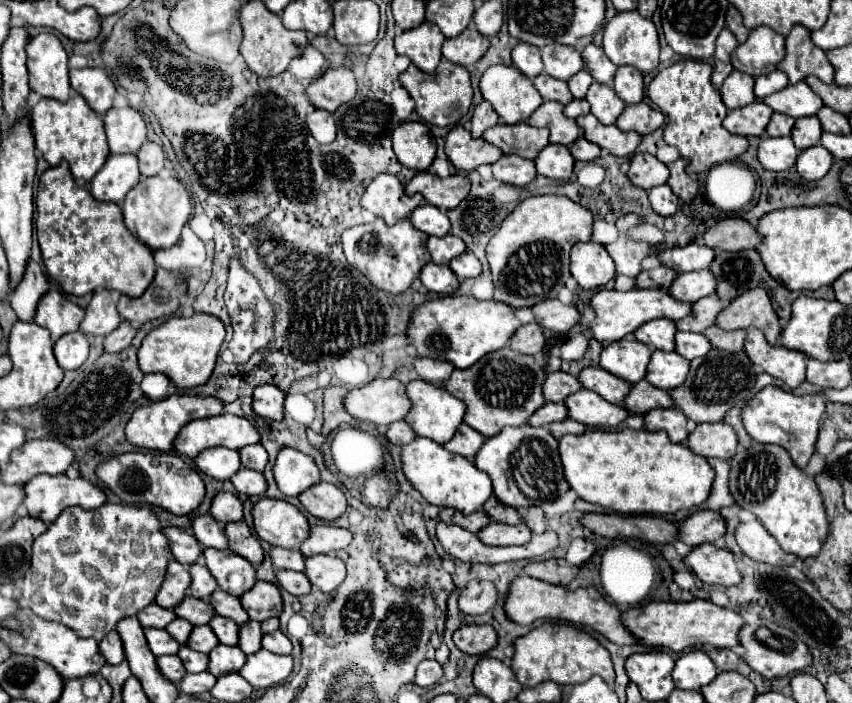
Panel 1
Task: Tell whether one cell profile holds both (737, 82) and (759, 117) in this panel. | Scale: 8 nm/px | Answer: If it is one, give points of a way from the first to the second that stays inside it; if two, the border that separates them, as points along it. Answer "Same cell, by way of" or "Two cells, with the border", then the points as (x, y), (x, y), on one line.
Two cells, with the border (728, 111), (736, 110), (737, 108), (743, 108), (743, 106), (748, 106), (749, 104), (755, 102), (756, 99)

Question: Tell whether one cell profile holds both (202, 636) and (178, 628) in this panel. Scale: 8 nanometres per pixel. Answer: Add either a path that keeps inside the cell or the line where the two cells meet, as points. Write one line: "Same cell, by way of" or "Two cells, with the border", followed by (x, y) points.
Two cells, with the border (185, 645), (194, 627)

